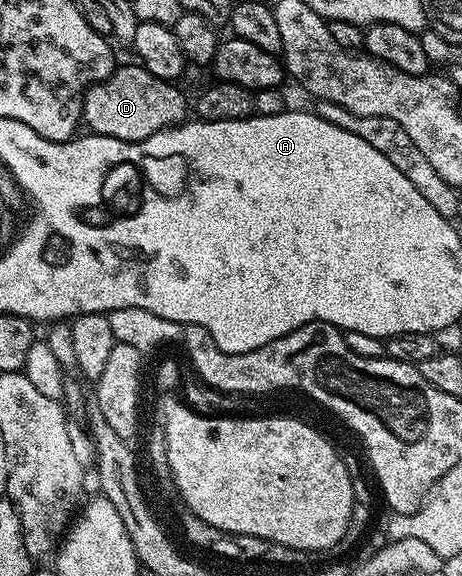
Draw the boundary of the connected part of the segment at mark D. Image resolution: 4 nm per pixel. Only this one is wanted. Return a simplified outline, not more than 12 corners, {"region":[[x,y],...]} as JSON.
{"region":[[118,66],[81,98],[92,134],[138,143],[186,118],[176,82]]}

